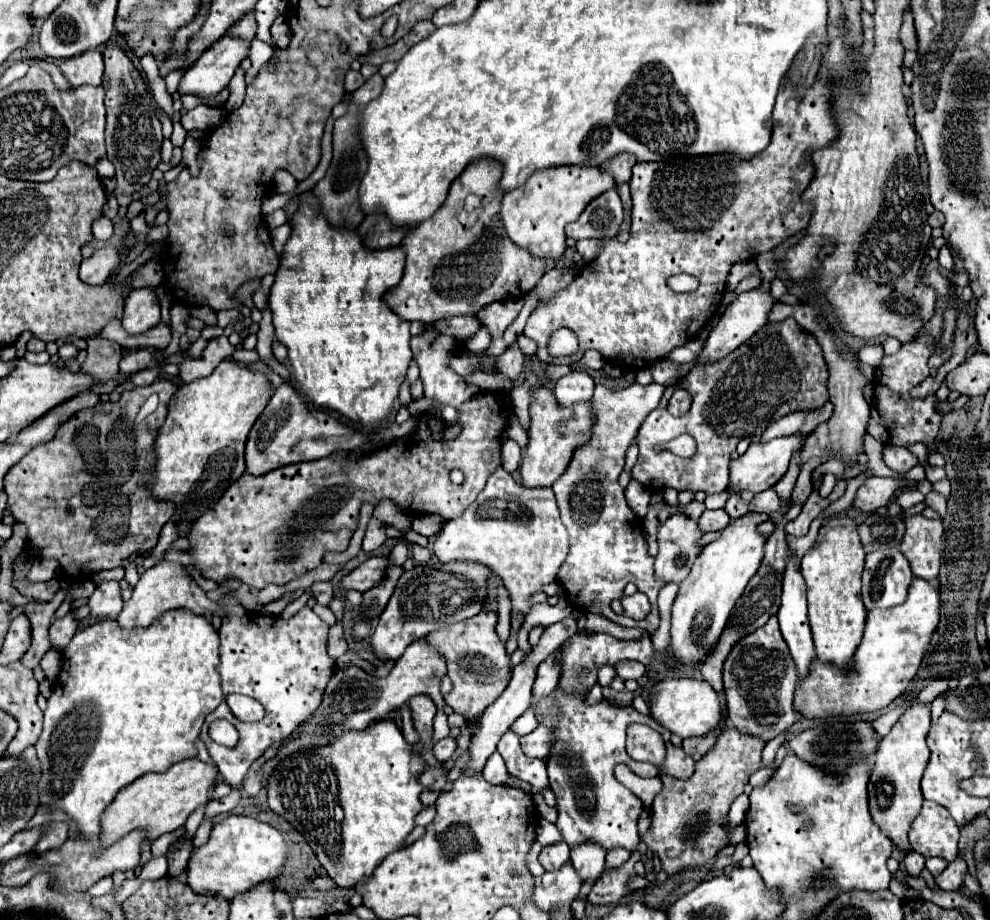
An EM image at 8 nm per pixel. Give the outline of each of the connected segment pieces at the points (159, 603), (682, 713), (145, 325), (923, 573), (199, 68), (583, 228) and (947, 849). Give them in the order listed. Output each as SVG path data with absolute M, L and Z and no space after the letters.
M160 561L158 565L146 569L140 575L140 581L136 583L132 597L128 601L124 601L124 607L120 611L120 615L116 617L118 625L122 629L136 629L136 627L148 627L154 623L154 619L158 619L160 615L174 611L174 609L186 609L190 613L196 615L214 615L218 613L222 619L226 617L226 609L214 601L210 601L206 597L206 593L198 587L198 583L188 577L188 573L184 573L180 563L172 563L172 561Z
M664 679L650 689L650 715L670 733L686 737L704 737L720 727L722 721L720 695L706 683L696 679Z
M142 287L142 289L130 291L124 305L122 327L130 335L138 335L158 323L160 323L160 305L158 305L154 289Z
M912 515L904 519L906 533L900 541L900 551L908 559L912 573L926 581L932 581L940 573L942 561L942 521L926 519L922 515Z
M224 35L208 51L204 51L198 61L186 69L180 79L180 95L196 95L202 99L218 95L232 79L236 67L250 53L250 43Z
M608 189L592 199L574 223L566 225L566 235L572 239L616 237L622 225L622 215L622 203L616 189Z
M924 801L920 815L914 819L908 833L910 845L924 857L942 857L952 863L958 857L960 829L948 809L938 803Z

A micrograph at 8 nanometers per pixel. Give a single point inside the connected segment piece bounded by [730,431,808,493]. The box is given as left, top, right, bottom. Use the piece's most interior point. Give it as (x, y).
(761, 466)

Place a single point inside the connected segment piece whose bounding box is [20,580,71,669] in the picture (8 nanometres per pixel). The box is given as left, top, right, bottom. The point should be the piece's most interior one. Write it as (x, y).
(40, 614)

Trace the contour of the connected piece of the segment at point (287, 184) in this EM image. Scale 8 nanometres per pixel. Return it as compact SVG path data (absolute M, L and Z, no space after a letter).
M286 171L276 173L274 175L274 183L276 183L276 191L278 193L292 193L296 189L296 185L298 185L296 179L290 173L286 173Z

